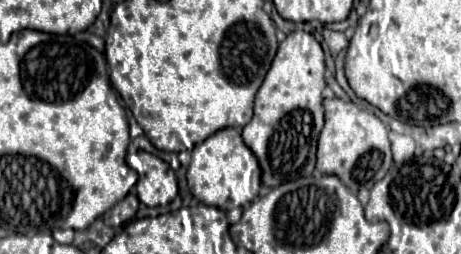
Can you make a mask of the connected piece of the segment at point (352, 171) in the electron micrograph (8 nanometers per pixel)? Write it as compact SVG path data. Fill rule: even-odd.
M340 98L324 100L324 108L326 124L318 138L316 169L322 174L336 174L352 192L372 188L392 166L386 124L374 114L358 108L354 102L344 102Z

